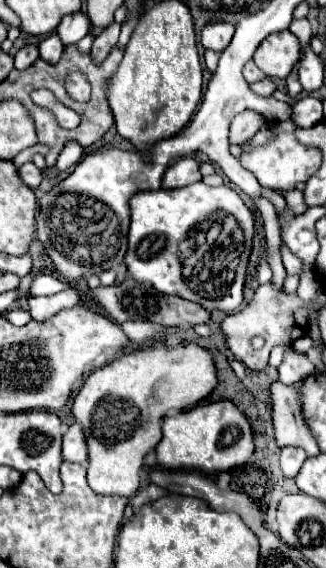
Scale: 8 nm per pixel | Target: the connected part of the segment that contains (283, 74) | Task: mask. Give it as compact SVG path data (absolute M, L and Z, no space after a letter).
M289 30L271 34L259 44L253 60L269 78L287 78L299 60L299 40Z

